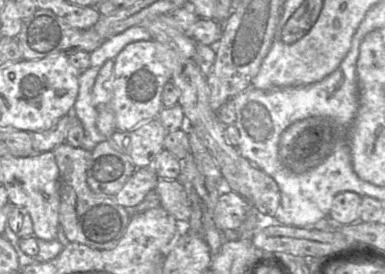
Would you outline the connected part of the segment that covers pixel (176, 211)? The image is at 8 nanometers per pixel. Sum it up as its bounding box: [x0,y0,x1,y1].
[155,179,190,224]

